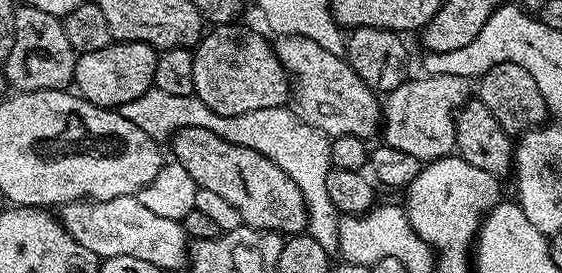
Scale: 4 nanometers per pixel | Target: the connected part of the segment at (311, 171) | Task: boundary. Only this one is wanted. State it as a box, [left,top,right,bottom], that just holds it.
[118,87,342,254]

